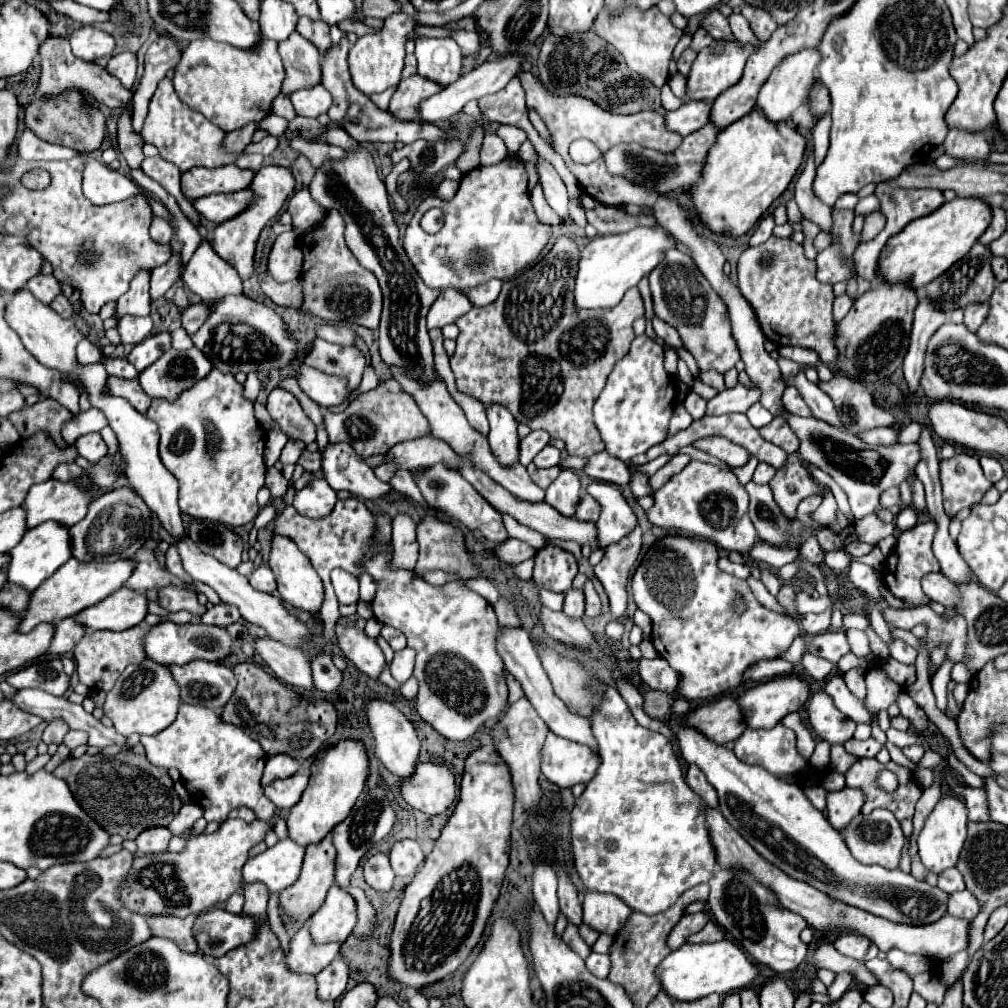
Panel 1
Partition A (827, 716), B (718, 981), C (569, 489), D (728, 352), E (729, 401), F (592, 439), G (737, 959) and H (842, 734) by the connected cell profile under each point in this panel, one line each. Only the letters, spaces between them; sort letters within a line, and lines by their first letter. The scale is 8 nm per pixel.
A H
B G
C
D
E
F

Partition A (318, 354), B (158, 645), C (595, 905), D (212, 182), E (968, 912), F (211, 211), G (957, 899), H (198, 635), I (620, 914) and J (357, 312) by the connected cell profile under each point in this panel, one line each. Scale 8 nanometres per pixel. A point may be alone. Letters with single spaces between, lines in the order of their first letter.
A
B H
C I
D
E G
F
J

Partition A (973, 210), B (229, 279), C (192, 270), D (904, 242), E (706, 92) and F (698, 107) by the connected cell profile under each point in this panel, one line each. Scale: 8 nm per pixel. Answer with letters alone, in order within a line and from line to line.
A D
B C
E
F

